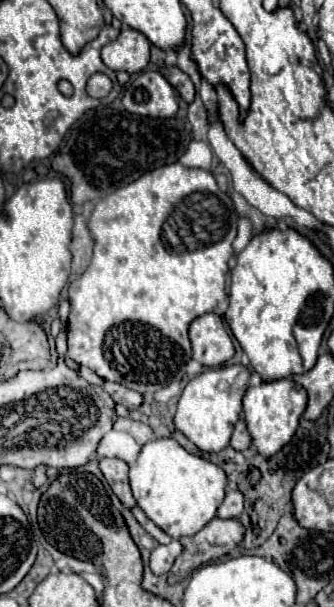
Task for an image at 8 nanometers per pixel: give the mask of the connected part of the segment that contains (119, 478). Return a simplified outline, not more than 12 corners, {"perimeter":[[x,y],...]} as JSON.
{"perimeter":[[102,459],[108,485],[128,509],[136,507],[128,485],[128,465]]}

